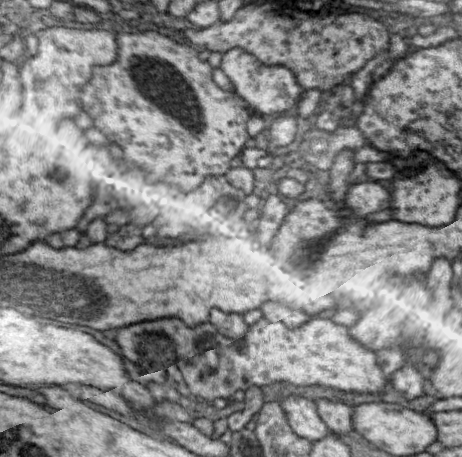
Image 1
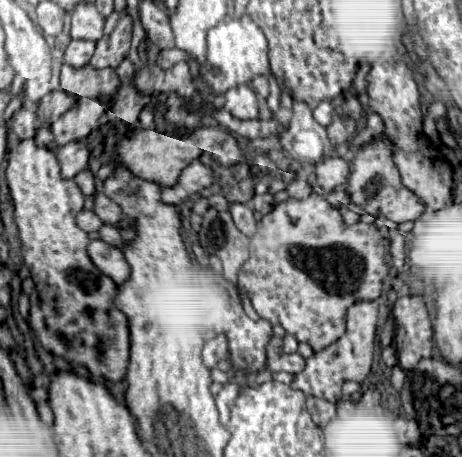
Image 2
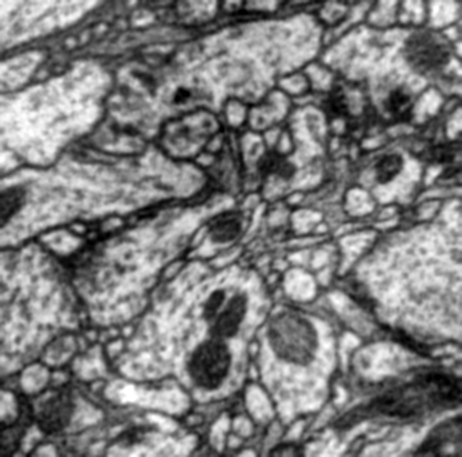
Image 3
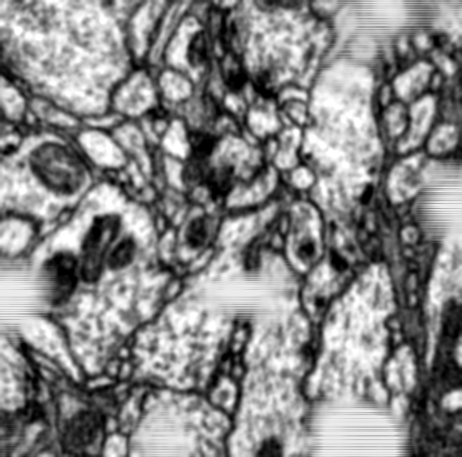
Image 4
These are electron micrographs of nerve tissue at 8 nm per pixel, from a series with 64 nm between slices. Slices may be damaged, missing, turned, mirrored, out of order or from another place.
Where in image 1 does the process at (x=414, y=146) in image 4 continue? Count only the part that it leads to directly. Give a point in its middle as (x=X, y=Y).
(x=301, y=417)

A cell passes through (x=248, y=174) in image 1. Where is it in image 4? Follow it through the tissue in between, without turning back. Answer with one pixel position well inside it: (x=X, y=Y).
(x=168, y=240)

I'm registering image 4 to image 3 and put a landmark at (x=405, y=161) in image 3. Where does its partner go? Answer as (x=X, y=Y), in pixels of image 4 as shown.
(x=195, y=28)

